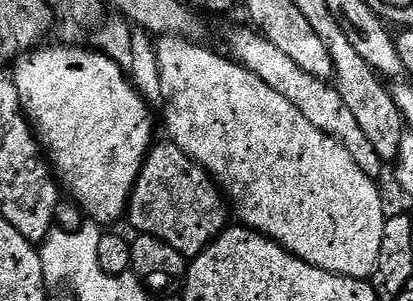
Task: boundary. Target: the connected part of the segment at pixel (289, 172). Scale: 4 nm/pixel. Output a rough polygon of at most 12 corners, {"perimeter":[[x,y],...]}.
{"perimeter":[[155,42],[168,141],[240,225],[368,279],[378,183],[255,72]]}

